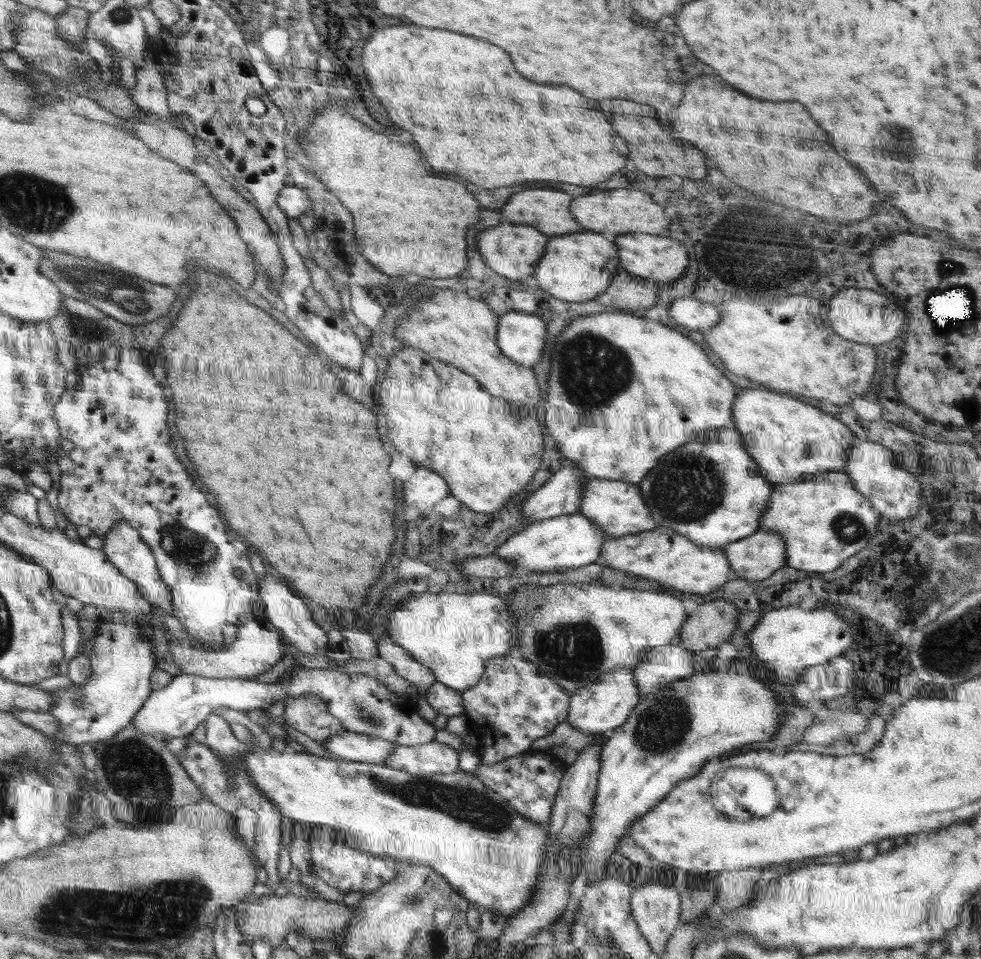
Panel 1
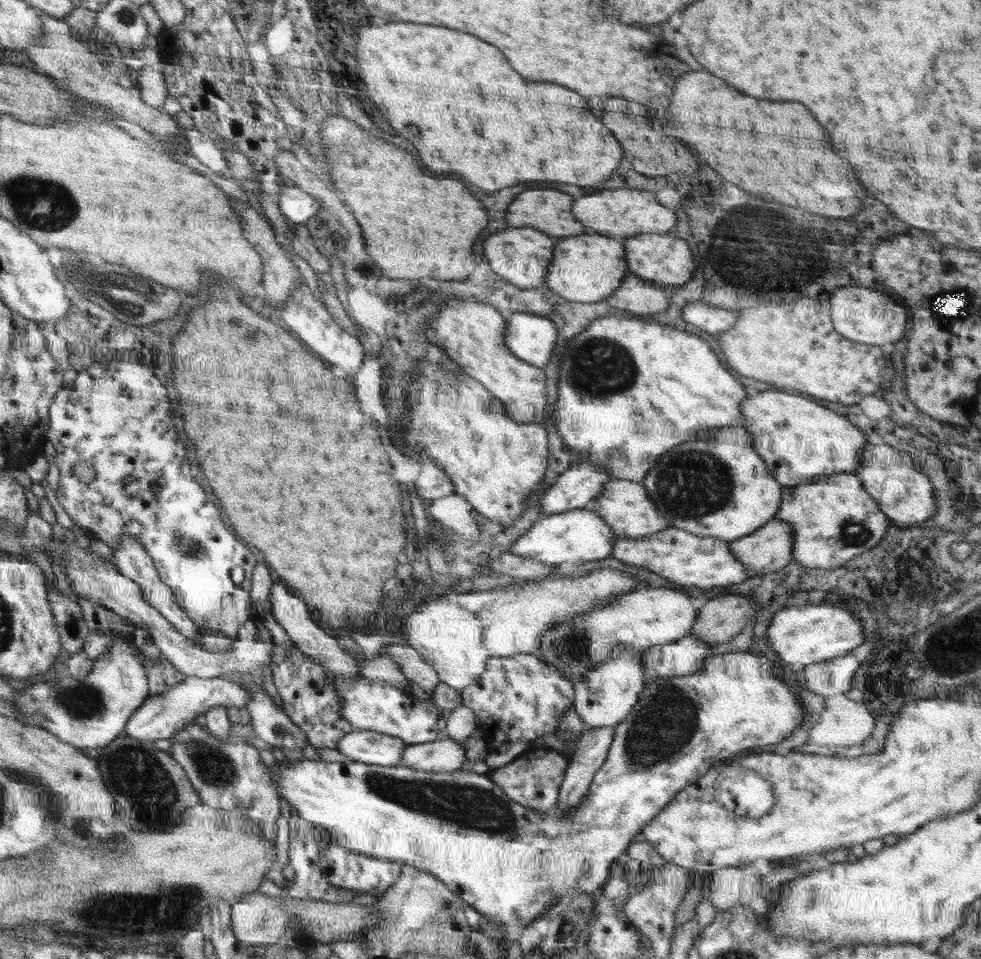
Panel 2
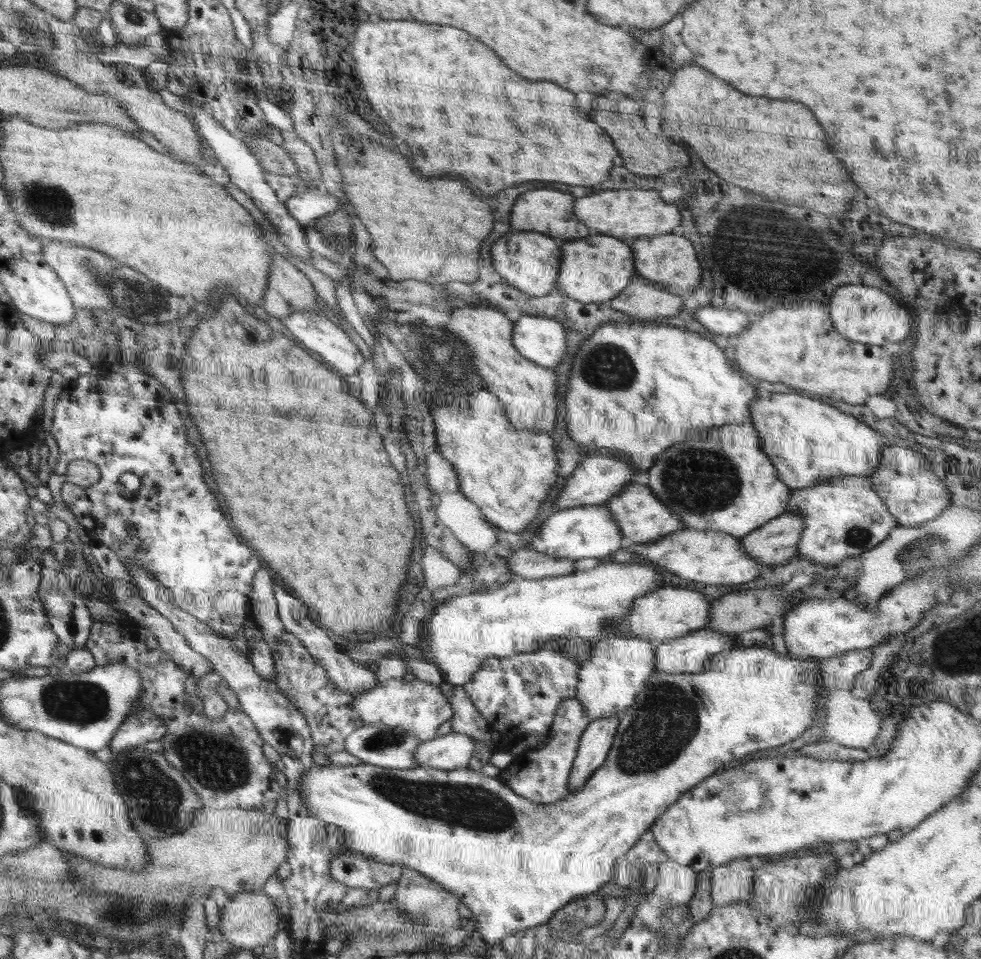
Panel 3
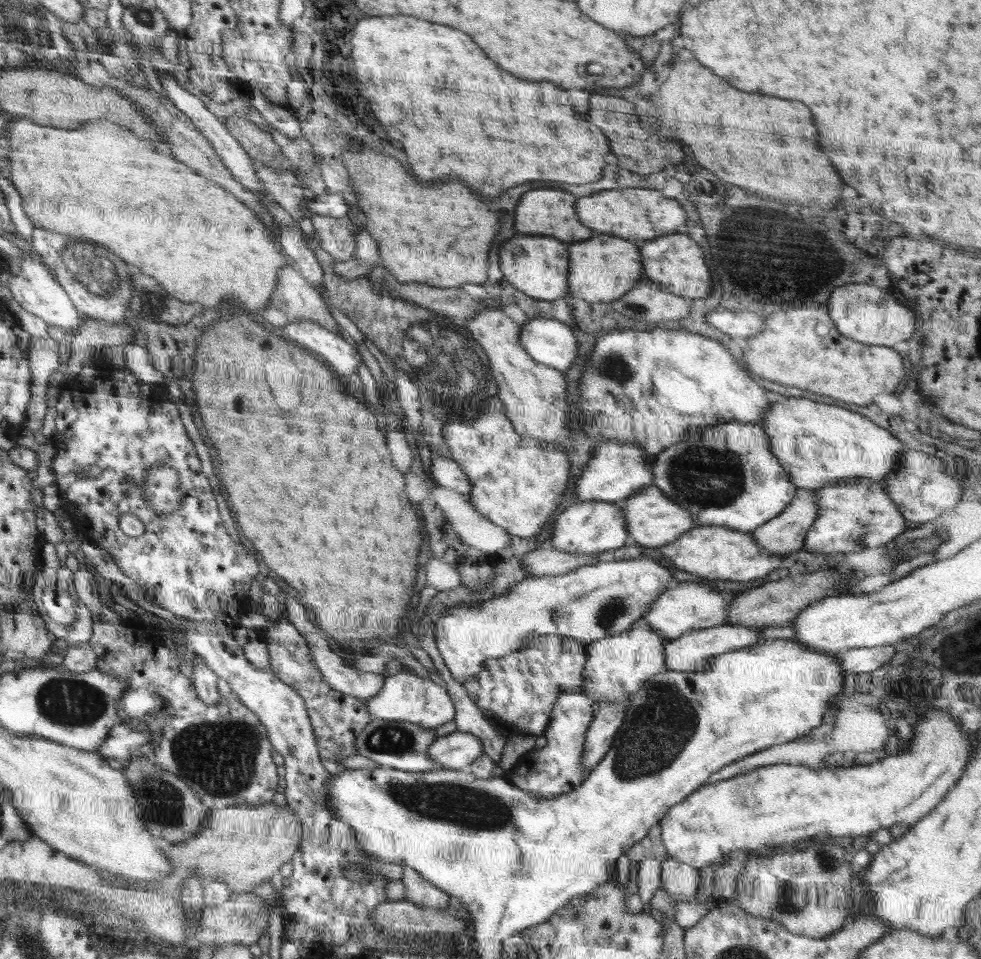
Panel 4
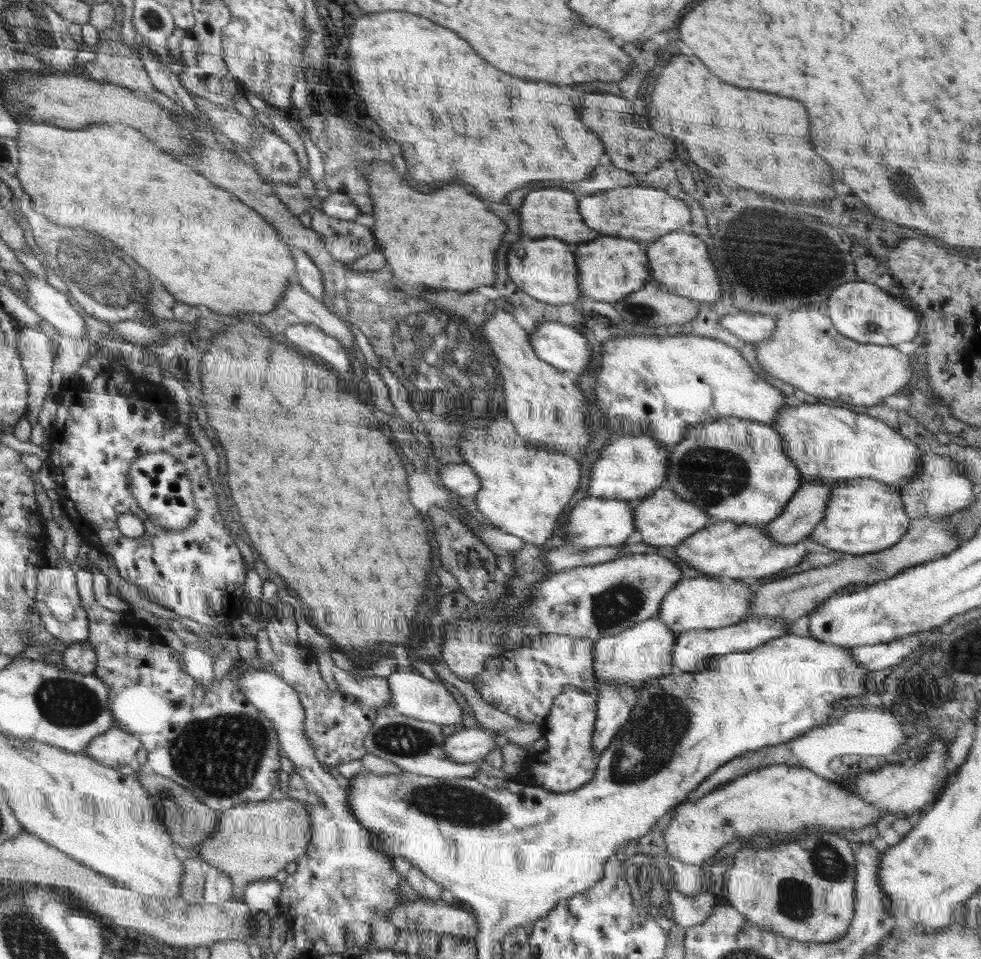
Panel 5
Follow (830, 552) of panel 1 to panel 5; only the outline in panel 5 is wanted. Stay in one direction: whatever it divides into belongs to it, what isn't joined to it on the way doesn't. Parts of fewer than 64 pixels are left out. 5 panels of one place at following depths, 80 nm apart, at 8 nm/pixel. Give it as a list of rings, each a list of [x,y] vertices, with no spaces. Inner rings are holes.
[[[846,479],[837,483],[831,490],[824,516],[809,538],[828,550],[853,555],[877,553],[894,546],[912,521],[904,512],[899,492],[899,487],[876,479]]]

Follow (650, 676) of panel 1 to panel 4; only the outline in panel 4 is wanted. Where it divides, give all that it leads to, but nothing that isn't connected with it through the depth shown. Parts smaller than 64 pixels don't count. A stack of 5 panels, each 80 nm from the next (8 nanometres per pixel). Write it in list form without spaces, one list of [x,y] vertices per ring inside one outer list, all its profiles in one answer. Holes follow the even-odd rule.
[[[726,624],[707,629],[689,630],[678,639],[669,640],[668,644],[664,646],[664,664],[670,671],[687,673],[703,671],[705,661],[710,657],[748,648],[748,646],[757,646],[758,643],[763,642],[760,637],[760,632],[763,629],[764,627],[746,628],[741,624],[738,626]]]

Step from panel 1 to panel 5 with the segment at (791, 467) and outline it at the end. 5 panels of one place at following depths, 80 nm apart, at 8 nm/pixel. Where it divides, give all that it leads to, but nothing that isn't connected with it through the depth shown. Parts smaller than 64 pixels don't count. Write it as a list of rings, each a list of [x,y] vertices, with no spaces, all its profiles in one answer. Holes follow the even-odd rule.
[[[804,403],[799,406],[786,405],[776,415],[773,427],[783,442],[783,452],[798,469],[801,484],[821,478],[824,484],[837,484],[846,479],[876,479],[899,487],[917,477],[921,469],[920,457],[924,454],[911,440],[890,428],[888,424],[872,418],[869,414],[858,414],[848,408],[823,403]]]

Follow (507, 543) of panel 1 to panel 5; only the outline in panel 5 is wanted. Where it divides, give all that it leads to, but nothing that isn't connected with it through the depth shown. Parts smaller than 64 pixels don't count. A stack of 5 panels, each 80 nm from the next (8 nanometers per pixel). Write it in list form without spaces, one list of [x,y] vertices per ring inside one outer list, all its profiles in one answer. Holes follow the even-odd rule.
[[[585,497],[572,508],[566,522],[566,542],[570,546],[616,546],[624,544],[625,540],[635,530],[633,515],[635,501],[612,500],[602,497]]]

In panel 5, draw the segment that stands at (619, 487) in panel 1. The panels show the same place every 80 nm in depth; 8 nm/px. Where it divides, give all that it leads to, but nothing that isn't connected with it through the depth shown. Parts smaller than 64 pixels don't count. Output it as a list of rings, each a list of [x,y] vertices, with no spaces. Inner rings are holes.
[[[658,487],[647,497],[635,501],[633,508],[635,530],[642,535],[642,542],[654,547],[680,544],[687,536],[712,523],[712,518],[691,502],[682,500],[675,492]]]

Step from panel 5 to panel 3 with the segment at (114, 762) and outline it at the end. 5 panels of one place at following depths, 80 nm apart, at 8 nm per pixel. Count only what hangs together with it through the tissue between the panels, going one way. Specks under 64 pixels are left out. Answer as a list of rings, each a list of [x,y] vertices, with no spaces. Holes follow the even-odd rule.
[[[140,710],[124,722],[117,730],[113,740],[108,744],[111,752],[121,753],[132,749],[136,745],[145,745],[147,742],[161,740],[166,736],[166,724],[150,710]]]

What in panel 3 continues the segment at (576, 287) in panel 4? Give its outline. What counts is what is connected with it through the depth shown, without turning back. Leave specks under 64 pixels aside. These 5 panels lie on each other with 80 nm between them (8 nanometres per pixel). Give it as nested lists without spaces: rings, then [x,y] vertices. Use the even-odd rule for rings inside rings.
[[[590,236],[586,240],[566,242],[562,246],[561,263],[556,289],[561,289],[572,300],[584,304],[609,301],[628,286],[634,276],[634,260],[628,241],[620,242],[612,236]]]

